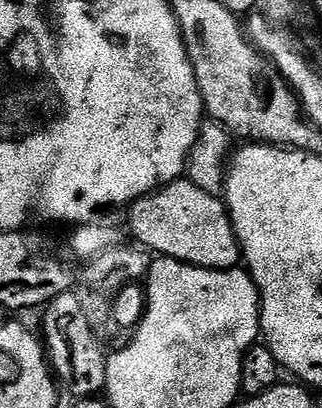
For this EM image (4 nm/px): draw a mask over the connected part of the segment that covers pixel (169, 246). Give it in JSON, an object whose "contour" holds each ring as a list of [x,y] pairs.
{"contour":[[[188,178],[176,179],[166,187],[158,187],[151,195],[145,195],[128,208],[129,227],[142,248],[167,259],[178,259],[190,263],[192,267],[205,267],[208,271],[231,271],[242,262],[241,246],[233,223],[229,219],[229,209],[218,196],[203,193],[199,185],[189,182]]]}

